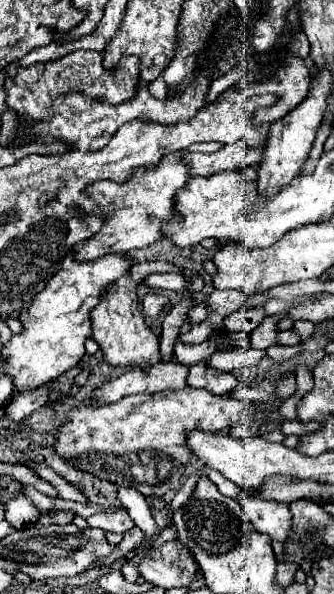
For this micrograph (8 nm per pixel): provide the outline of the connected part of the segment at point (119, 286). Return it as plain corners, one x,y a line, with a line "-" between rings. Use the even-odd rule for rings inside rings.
149,261
149,263
137,263
129,269
127,275
123,275
121,281
115,281
109,285
109,289
103,291
103,301
91,309
91,327
93,327
93,339
103,351
103,359
115,367
141,367
147,369
161,361
159,355
159,337
147,327
139,307
137,307
137,285
141,279
145,279
149,273
157,271
175,271
179,273
179,267
165,263
165,261

